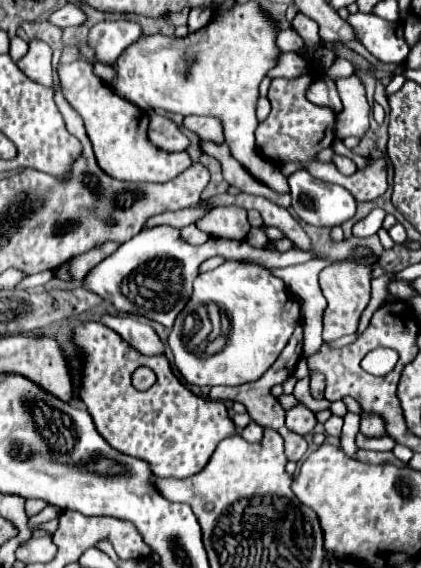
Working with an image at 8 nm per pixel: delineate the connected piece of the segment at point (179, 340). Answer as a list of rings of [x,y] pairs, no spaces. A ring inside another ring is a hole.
[[[225,262],[211,272],[203,272],[193,280],[193,296],[189,306],[179,314],[167,338],[173,352],[173,366],[195,386],[239,386],[259,380],[277,356],[283,352],[295,326],[299,324],[299,304],[285,288],[283,280],[275,278],[267,268],[245,262]],[[203,304],[217,304],[229,316],[229,332],[225,346],[215,354],[195,354],[189,350],[193,334],[185,332],[185,316]]]

